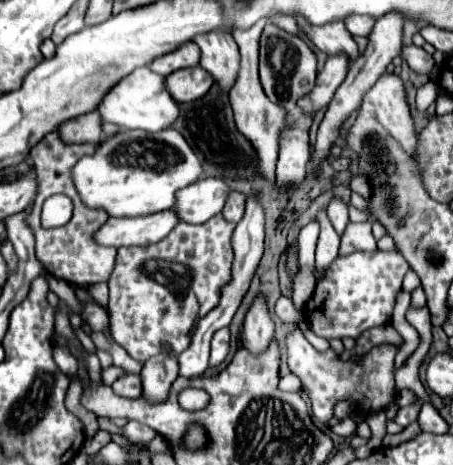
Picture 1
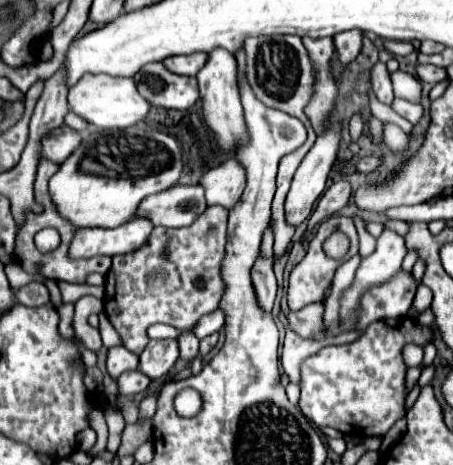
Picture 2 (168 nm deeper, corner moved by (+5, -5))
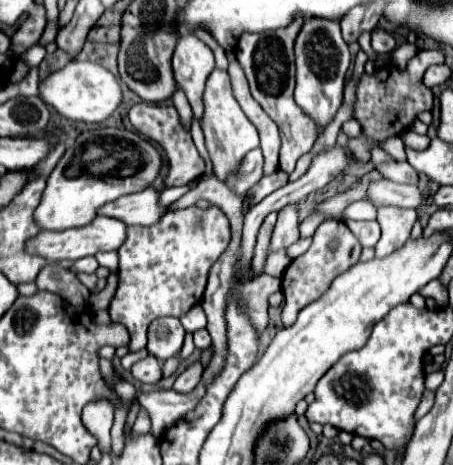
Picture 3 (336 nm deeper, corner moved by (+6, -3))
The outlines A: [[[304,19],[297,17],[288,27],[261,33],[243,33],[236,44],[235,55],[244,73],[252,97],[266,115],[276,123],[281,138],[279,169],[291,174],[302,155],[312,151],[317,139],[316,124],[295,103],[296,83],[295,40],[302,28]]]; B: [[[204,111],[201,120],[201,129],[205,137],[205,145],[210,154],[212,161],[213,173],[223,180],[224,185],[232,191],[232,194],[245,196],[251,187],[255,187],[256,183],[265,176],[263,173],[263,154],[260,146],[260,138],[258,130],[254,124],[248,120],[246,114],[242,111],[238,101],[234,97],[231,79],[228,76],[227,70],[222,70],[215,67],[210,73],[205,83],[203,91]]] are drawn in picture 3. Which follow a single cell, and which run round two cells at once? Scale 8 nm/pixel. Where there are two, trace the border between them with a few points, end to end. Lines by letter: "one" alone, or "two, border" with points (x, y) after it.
A: one
B: two, border (258, 148), (252, 148), (224, 180)

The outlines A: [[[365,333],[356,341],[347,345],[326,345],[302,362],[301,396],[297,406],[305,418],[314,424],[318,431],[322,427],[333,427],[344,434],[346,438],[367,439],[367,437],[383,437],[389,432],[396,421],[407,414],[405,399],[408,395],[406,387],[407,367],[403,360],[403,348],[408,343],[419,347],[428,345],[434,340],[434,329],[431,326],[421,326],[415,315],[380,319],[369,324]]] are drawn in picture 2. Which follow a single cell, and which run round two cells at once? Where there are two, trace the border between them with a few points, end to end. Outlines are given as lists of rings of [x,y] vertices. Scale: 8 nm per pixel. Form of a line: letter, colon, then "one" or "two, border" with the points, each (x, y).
A: one

